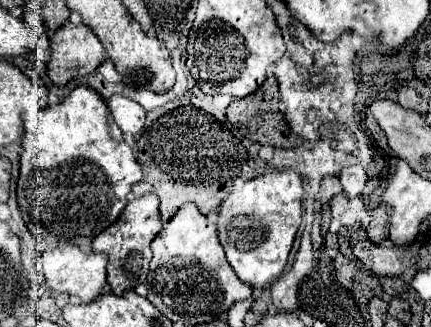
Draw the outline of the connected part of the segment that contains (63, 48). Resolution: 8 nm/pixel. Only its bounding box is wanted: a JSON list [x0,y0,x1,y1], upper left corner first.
[47,23,105,87]

